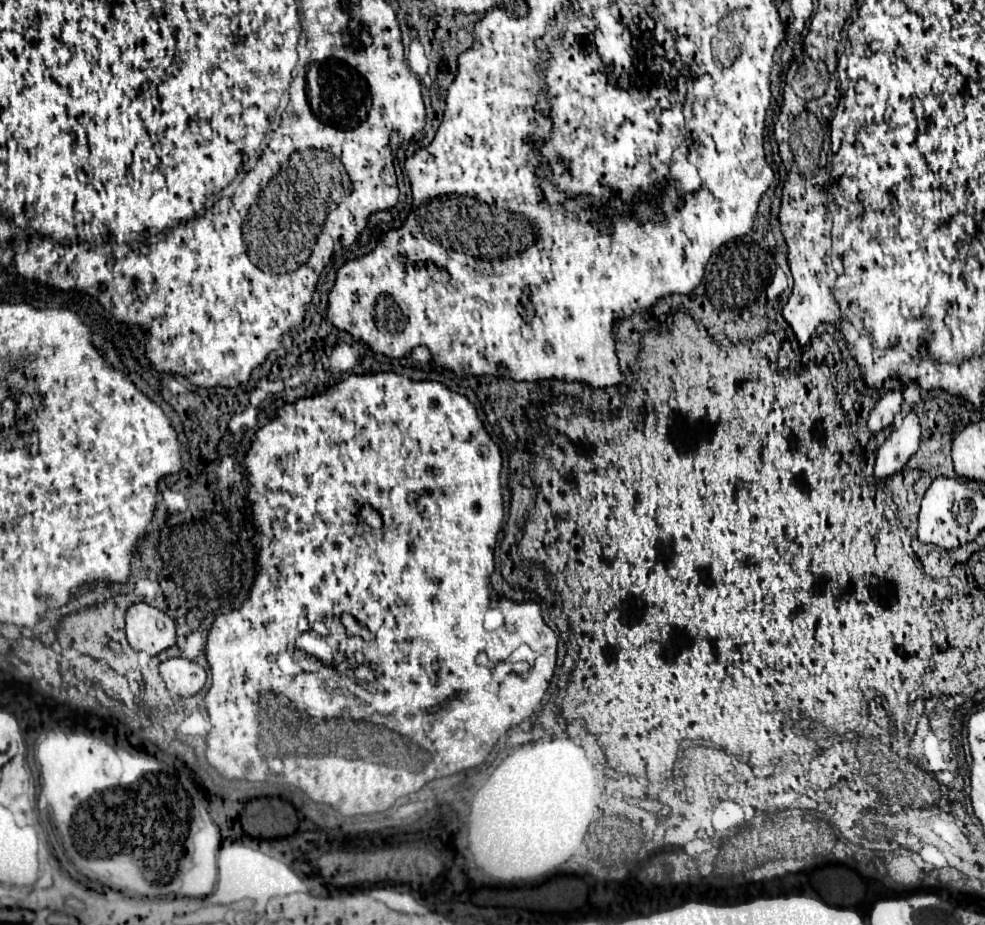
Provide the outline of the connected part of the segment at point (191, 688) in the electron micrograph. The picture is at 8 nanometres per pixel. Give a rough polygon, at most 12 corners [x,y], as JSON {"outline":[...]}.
{"outline":[[172,658],[160,664],[168,692],[196,696],[206,672],[196,662]]}

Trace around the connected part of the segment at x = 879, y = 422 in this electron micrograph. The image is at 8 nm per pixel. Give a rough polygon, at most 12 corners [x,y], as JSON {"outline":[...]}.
{"outline":[[890,390],[874,406],[868,430],[880,432],[894,422],[902,392]]}

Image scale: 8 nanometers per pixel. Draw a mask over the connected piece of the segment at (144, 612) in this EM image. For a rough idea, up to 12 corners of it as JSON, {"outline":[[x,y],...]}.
{"outline":[[150,604],[126,612],[134,650],[158,656],[176,644],[176,624]]}

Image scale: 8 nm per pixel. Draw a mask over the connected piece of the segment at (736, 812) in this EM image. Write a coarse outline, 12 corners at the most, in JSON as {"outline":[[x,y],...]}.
{"outline":[[720,802],[712,824],[718,832],[740,828],[744,812],[736,804]]}

